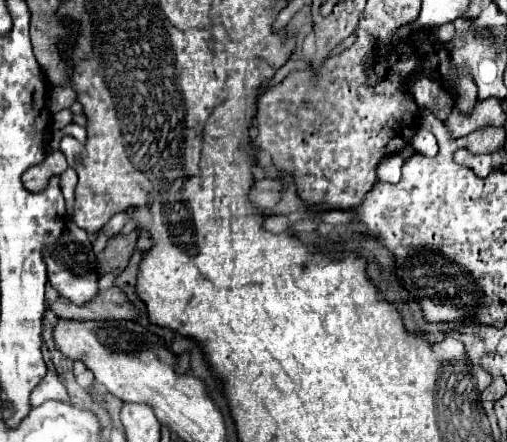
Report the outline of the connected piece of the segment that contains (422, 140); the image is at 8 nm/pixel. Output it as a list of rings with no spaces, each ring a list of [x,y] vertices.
[[[423,129],[415,131],[415,135],[413,135],[413,139],[411,139],[411,147],[413,147],[417,153],[429,155],[429,157],[437,155],[437,151],[439,151],[435,135],[429,133],[429,131],[423,131]]]

